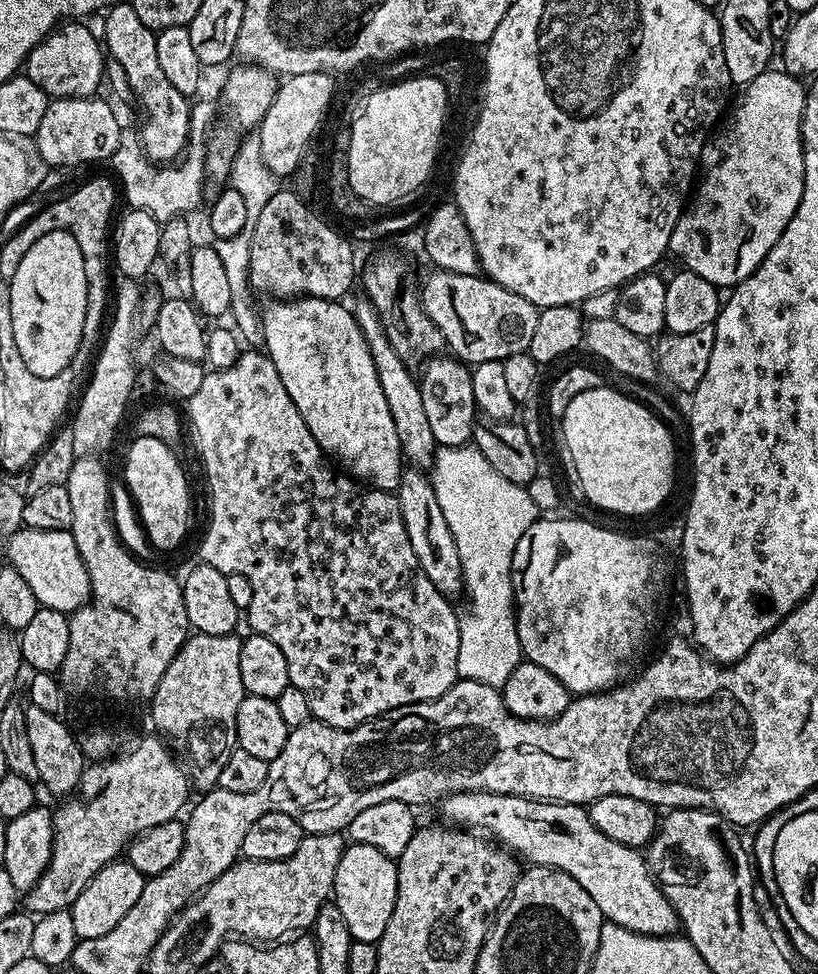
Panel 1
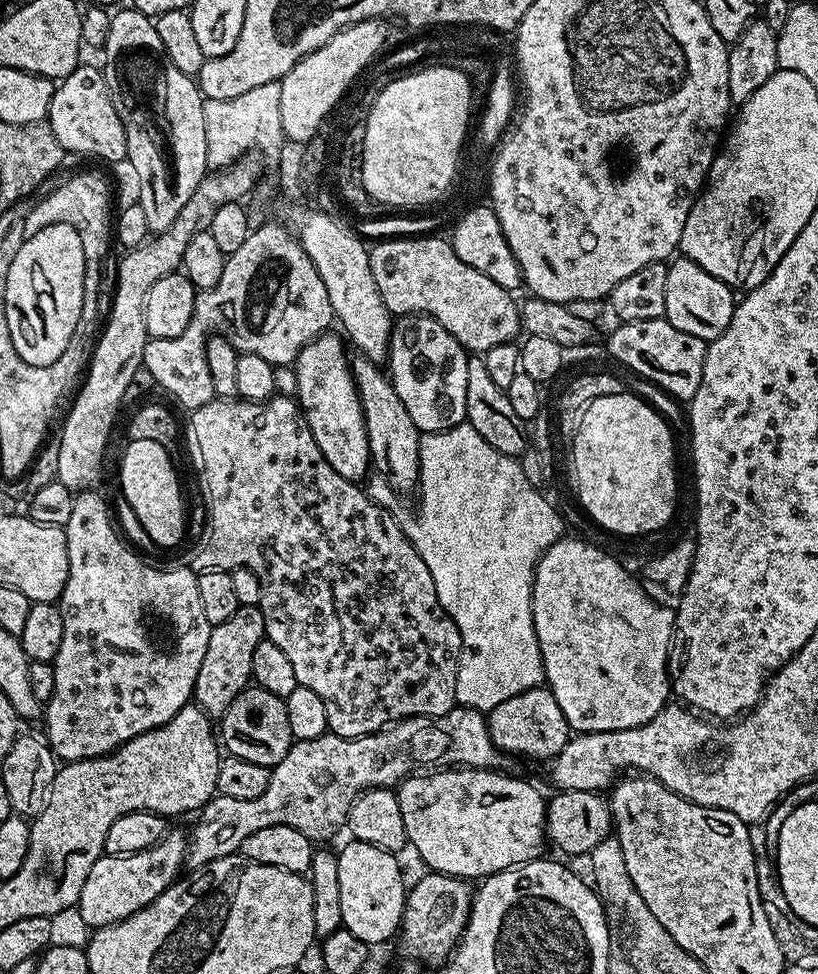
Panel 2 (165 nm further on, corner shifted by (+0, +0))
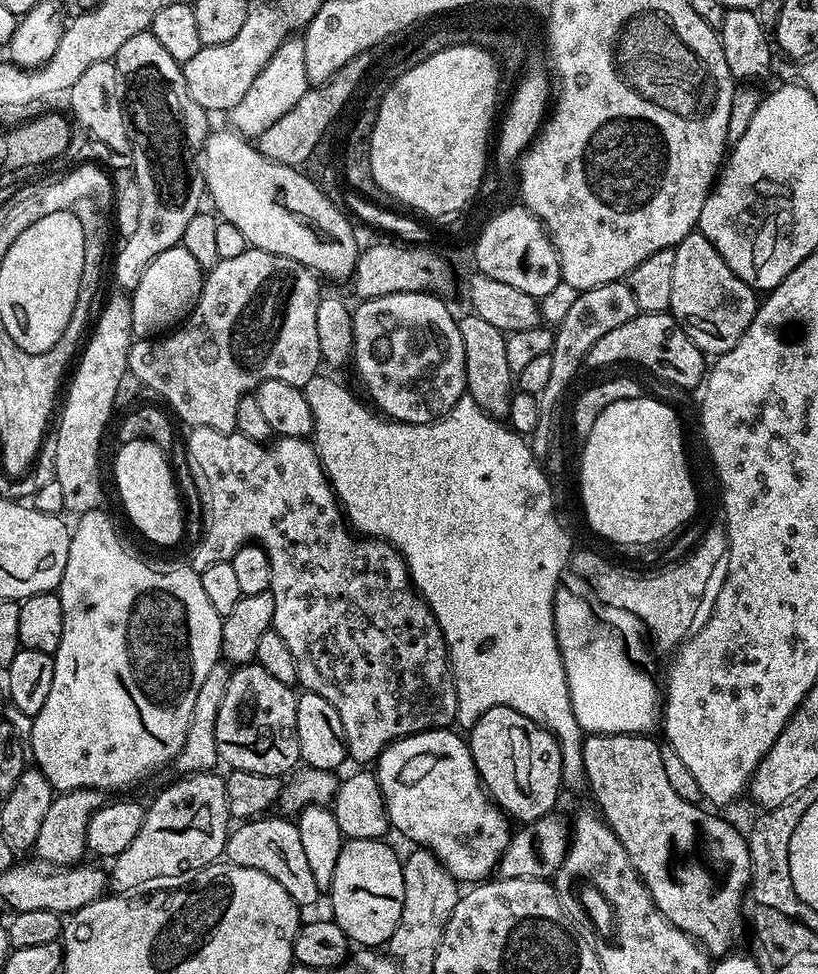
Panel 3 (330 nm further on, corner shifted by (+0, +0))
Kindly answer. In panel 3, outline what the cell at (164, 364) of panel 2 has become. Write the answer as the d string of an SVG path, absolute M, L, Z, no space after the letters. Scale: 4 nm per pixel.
M249 246L245 252L238 254L238 258L220 259L213 268L207 269L202 294L198 298L196 308L183 324L159 338L140 338L133 343L132 349L128 352L128 372L131 375L136 375L150 391L157 392L165 400L163 403L173 413L176 411L188 423L188 426L192 428L210 426L210 430L234 432L236 431L236 419L238 418L238 402L242 402L244 396L255 393L257 386L262 382L281 380L295 388L303 388L306 382L310 382L310 378L314 378L321 371L322 361L318 350L317 329L318 302L322 295L319 282L321 283L317 273L313 272L311 268L294 262L294 258L286 258L282 254L270 254L261 248Z

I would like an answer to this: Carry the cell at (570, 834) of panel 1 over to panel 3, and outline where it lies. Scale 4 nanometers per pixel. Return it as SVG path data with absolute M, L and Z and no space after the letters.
M451 727L430 728L427 732L416 732L413 736L403 736L400 740L395 740L393 744L388 744L384 747L382 754L374 761L374 775L382 790L382 798L388 811L388 823L395 831L397 828L406 839L413 840L413 845L433 852L442 862L442 866L446 866L446 870L450 870L450 874L457 882L465 882L464 880L472 880L468 882L483 882L497 871L502 854L512 840L514 828L510 823L509 817L505 816L502 809L493 802L491 796L488 795L488 791L484 788L484 783L480 781L472 751L468 748L465 737L463 735L460 737L459 734L461 735L461 733L459 731L456 731L457 733L452 731Z

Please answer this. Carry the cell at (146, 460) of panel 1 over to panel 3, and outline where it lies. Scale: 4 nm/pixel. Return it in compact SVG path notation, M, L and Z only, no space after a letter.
M131 440L120 444L116 452L116 492L124 503L124 512L132 524L152 544L176 544L184 536L184 512L180 509L180 496L176 493L176 480L168 465L165 449L149 440Z

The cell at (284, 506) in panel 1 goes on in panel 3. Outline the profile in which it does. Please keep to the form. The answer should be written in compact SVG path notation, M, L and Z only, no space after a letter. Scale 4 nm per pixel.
M202 426L201 428L192 428L188 436L188 468L192 471L192 484L196 487L196 492L200 495L200 508L204 511L204 537L200 540L200 545L196 548L196 553L193 554L190 560L190 567L198 573L206 570L208 564L214 562L222 562L223 560L231 560L232 555L240 549L243 544L258 544L266 550L266 554L270 558L270 589L274 598L274 618L272 619L272 628L280 635L282 642L286 642L286 646L290 649L290 654L294 654L294 666L296 667L296 679L299 687L305 692L313 692L314 694L322 694L322 698L326 698L326 702L330 702L330 706L334 706L334 710L338 710L338 718L342 718L342 730L346 734L346 742L348 743L348 760L354 762L357 760L357 765L371 765L381 754L384 747L388 744L393 744L395 740L400 740L403 736L413 736L416 732L427 732L430 728L446 728L455 721L456 718L456 682L452 678L452 665L448 658L448 647L444 641L442 630L438 626L438 622L434 618L434 614L430 610L430 606L424 601L423 596L419 595L415 588L412 587L412 576L408 573L406 562L400 557L400 552L394 545L388 544L385 540L377 540L375 538L361 538L349 525L346 523L346 517L341 509L339 500L336 499L335 492L332 491L332 483L328 481L328 475L324 472L323 466L320 464L320 455L316 452L315 443L311 439L301 438L298 436L281 436L273 439L267 444L258 440L246 438L242 433L234 432L219 432L218 430L210 430L210 426Z

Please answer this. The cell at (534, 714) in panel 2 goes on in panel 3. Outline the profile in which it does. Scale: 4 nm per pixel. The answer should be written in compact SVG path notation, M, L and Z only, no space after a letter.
M494 706L486 710L486 714L482 714L482 718L478 718L478 722L472 725L470 735L466 743L472 751L480 781L505 816L513 821L520 820L516 822L526 825L549 815L555 809L552 807L555 806L560 792L562 793L562 754L556 739L541 724L526 718L526 714L518 714L518 710L513 708Z

